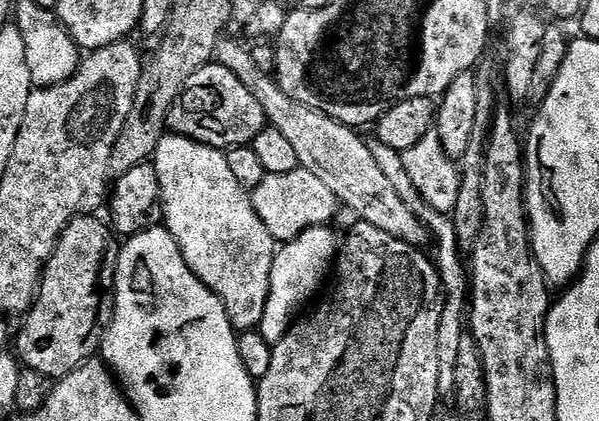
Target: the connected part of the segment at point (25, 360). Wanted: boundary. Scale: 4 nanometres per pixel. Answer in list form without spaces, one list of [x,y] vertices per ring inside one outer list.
[[[76,216],[71,219],[44,265],[39,279],[39,293],[22,319],[17,357],[26,369],[41,372],[52,380],[73,372],[101,346],[97,333],[100,329],[99,277],[103,274],[107,245],[113,239],[108,223],[104,219],[103,222],[99,216]]]

